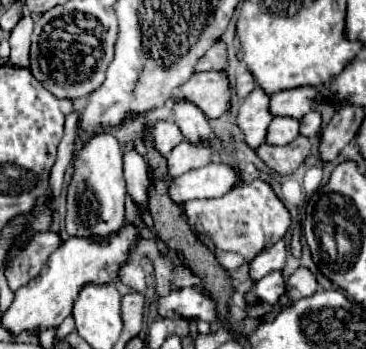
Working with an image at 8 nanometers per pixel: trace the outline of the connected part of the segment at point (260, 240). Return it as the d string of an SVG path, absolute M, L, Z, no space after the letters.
M255 179L251 183L237 183L225 197L219 199L195 199L183 205L189 223L195 225L199 239L215 251L215 257L221 265L239 269L245 263L251 263L259 251L273 247L291 225L291 213L275 195L269 183Z

